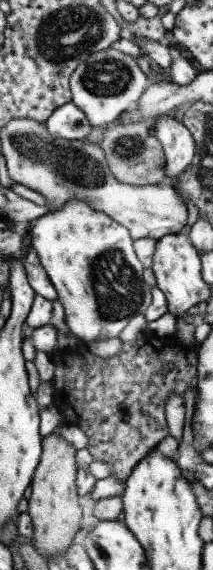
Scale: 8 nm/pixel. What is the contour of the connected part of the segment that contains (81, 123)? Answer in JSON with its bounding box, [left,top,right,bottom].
[44,102,91,141]

